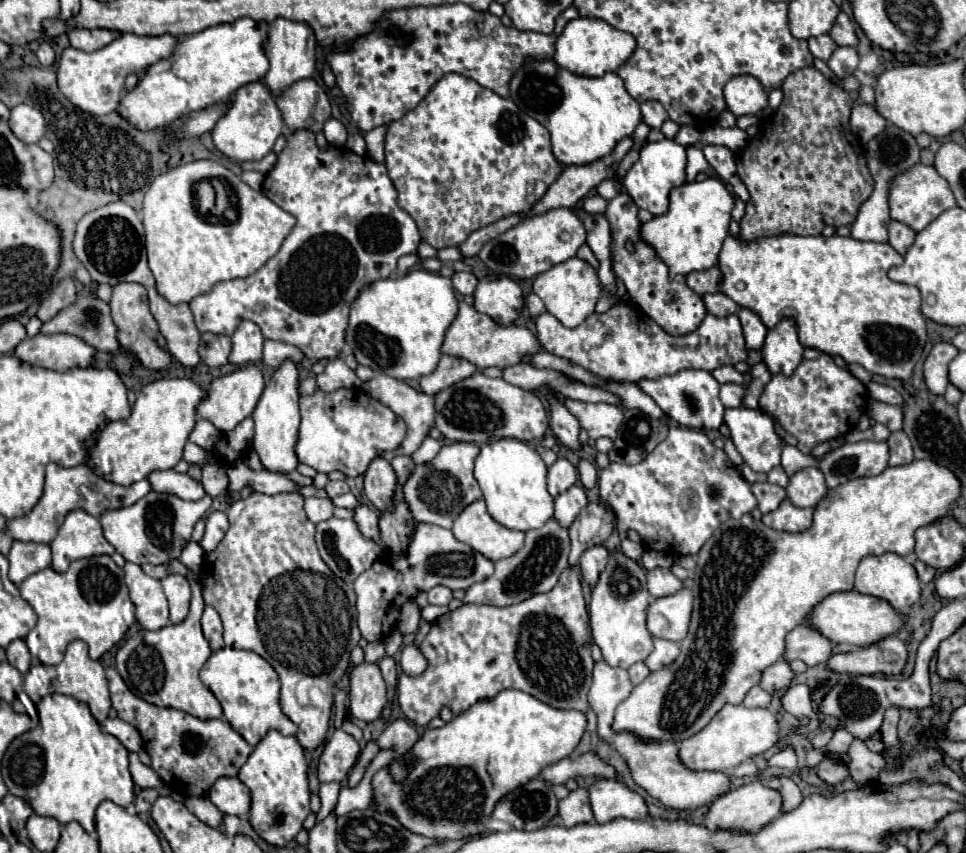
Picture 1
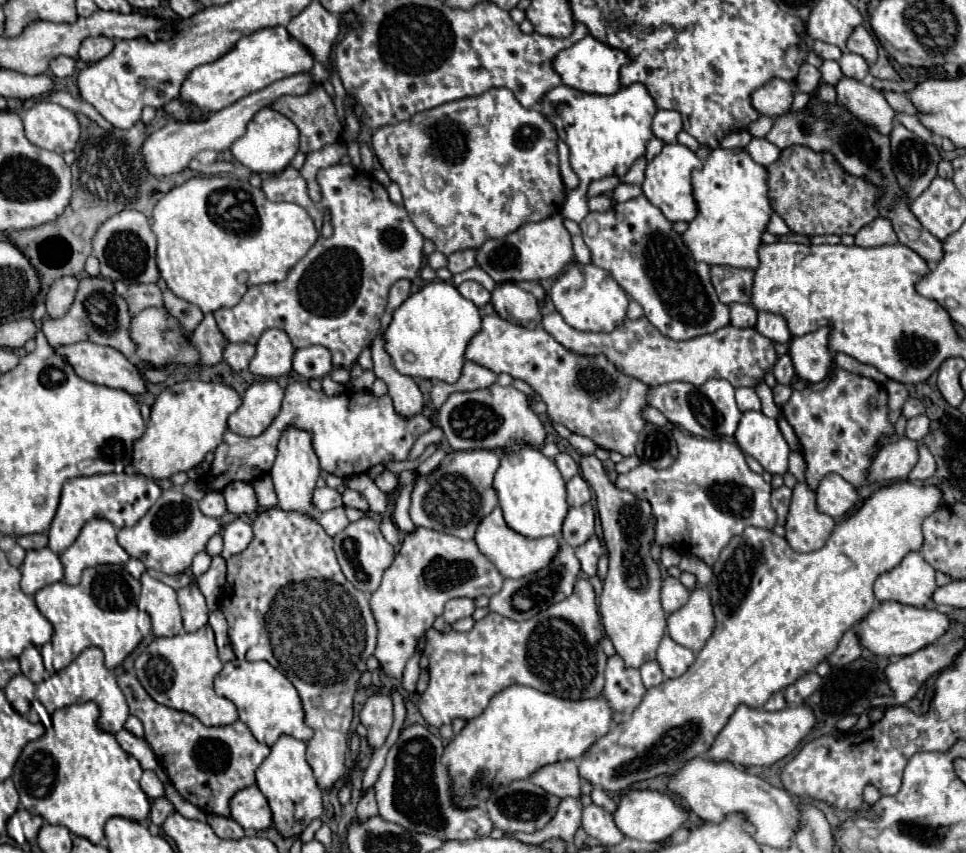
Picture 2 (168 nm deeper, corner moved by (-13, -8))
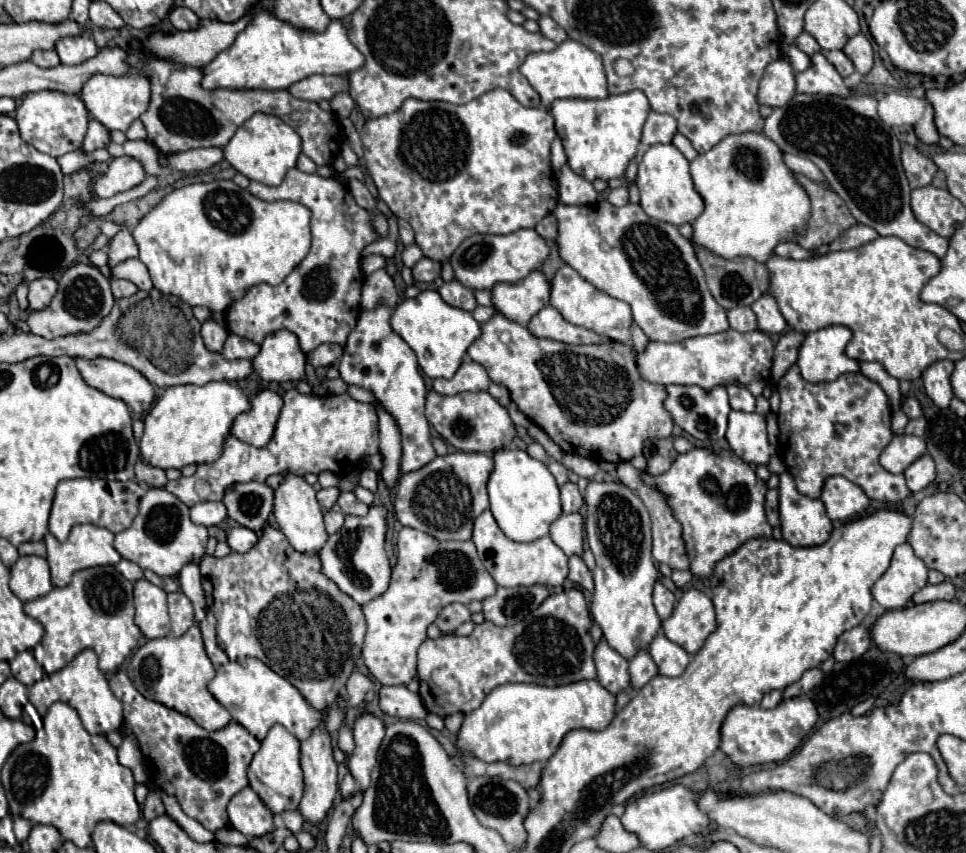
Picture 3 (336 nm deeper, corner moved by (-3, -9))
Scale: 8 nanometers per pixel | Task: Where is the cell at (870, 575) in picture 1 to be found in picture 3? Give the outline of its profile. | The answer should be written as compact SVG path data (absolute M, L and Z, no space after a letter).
M900 544L894 550L890 568L874 582L872 598L886 610L904 608L912 596L928 584L928 568L914 554L910 544Z

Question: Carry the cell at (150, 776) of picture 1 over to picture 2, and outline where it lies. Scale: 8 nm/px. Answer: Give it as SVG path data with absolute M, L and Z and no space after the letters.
M144 771L142 779L140 779L140 785L142 785L144 793L148 795L148 799L164 797L164 783L156 777L154 771Z

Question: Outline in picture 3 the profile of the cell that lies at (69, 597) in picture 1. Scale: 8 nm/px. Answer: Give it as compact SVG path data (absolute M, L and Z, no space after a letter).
M98 566L98 568L86 568L72 576L72 582L64 588L52 588L48 594L30 600L24 604L24 612L44 626L44 638L32 650L36 661L43 667L47 674L58 672L64 668L78 652L84 648L92 648L100 658L100 670L110 672L116 670L124 658L132 652L136 646L140 634L140 628L134 624L134 604L132 604L132 582L128 582L114 566Z

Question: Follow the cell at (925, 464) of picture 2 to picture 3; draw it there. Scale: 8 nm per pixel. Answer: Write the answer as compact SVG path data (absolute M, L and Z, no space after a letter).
M924 454L920 456L914 464L910 464L904 472L904 478L906 478L906 484L912 492L918 492L922 488L926 488L934 478L936 478L936 470L934 470L934 460Z

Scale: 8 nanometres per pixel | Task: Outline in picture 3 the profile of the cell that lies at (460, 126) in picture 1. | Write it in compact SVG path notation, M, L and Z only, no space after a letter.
M496 88L486 92L484 96L456 106L456 104L448 104L448 102L422 102L422 100L414 100L408 98L400 110L382 116L382 118L372 118L366 120L364 128L362 128L362 144L364 144L364 160L366 160L366 168L378 188L380 198L388 204L388 208L402 220L408 220L410 226L416 232L416 244L422 248L426 258L432 260L450 260L452 252L468 238L474 234L510 234L514 230L520 228L534 228L546 214L550 214L556 204L558 204L558 184L556 184L556 176L552 172L550 166L550 142L556 138L556 130L554 130L554 118L550 116L550 112L546 108L526 108L522 106L518 100L514 100L514 96L508 90Z

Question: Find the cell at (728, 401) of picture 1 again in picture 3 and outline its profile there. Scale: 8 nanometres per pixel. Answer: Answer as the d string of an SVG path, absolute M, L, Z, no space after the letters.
M728 386L728 396L730 396L730 406L732 410L742 410L742 412L754 412L754 396L744 388L744 386Z

